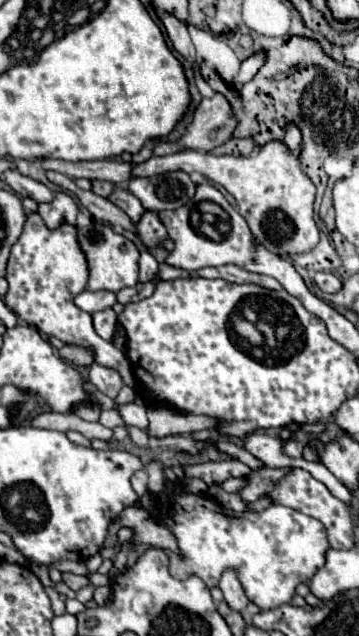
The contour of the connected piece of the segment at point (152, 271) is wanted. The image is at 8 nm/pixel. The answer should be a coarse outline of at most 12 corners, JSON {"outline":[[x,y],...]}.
{"outline":[[148,250],[140,252],[140,282],[158,272],[158,262]]}

